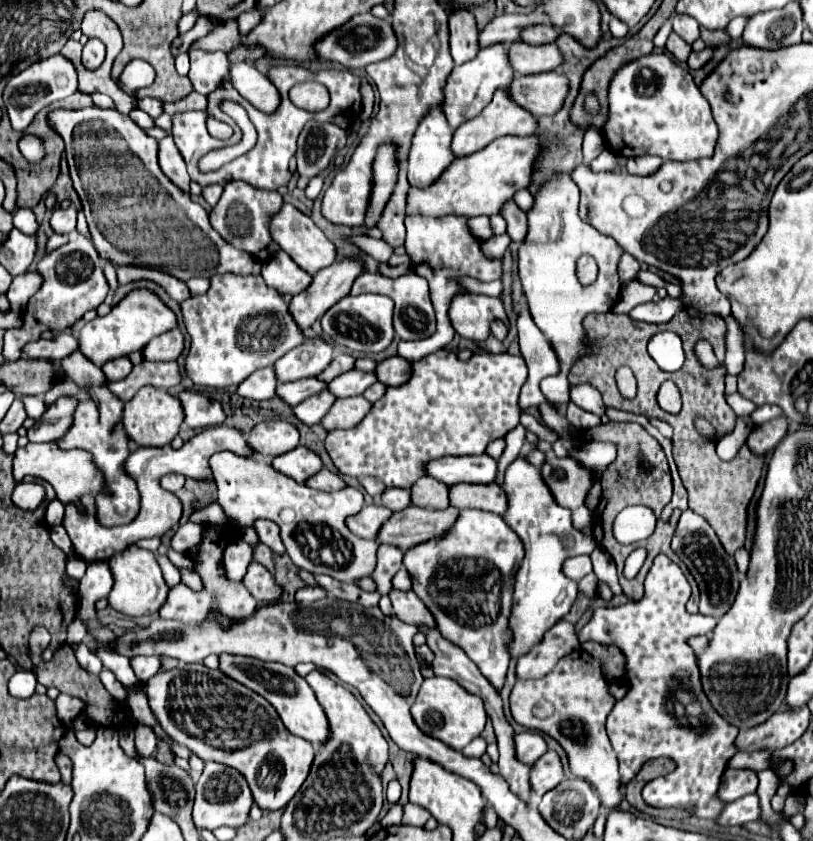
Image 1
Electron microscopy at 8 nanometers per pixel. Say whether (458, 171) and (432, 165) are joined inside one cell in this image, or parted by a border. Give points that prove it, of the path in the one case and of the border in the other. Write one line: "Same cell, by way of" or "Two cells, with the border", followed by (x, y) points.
Two cells, with the border (410, 188), (416, 187), (419, 189), (424, 189), (430, 187), (449, 168), (449, 165), (451, 165), (451, 163), (456, 158)

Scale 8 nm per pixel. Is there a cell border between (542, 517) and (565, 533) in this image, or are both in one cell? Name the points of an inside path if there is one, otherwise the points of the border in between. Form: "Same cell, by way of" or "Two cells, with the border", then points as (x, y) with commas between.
Same cell, by way of (553, 524)

